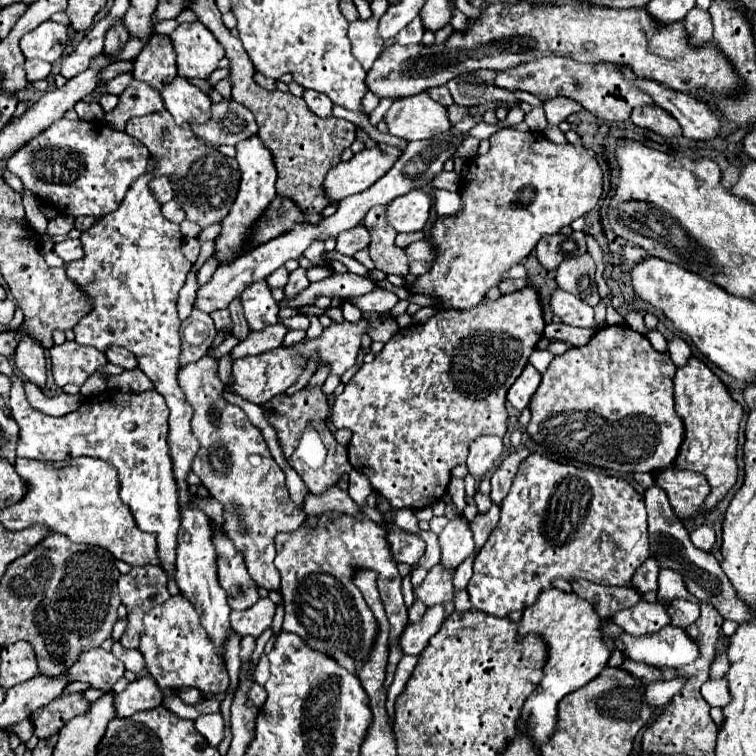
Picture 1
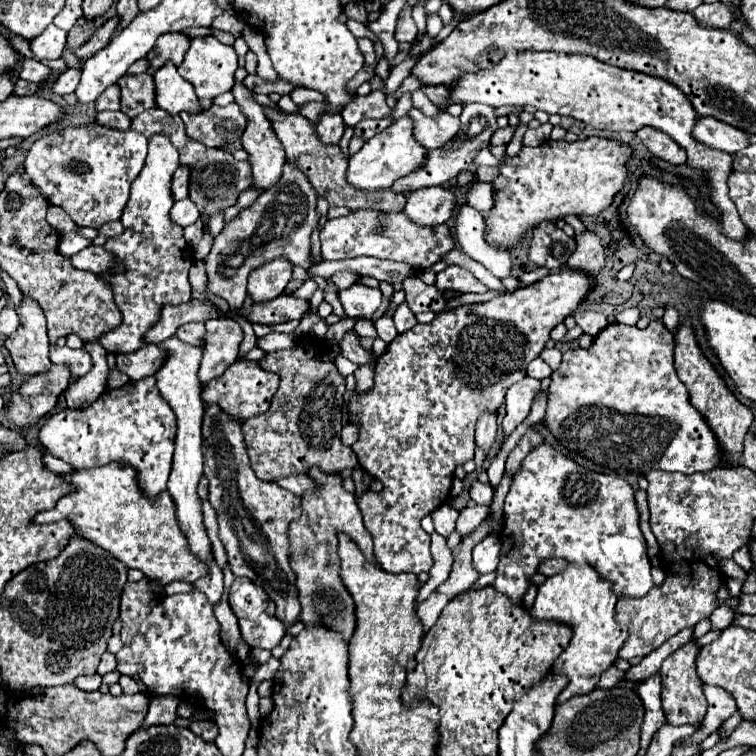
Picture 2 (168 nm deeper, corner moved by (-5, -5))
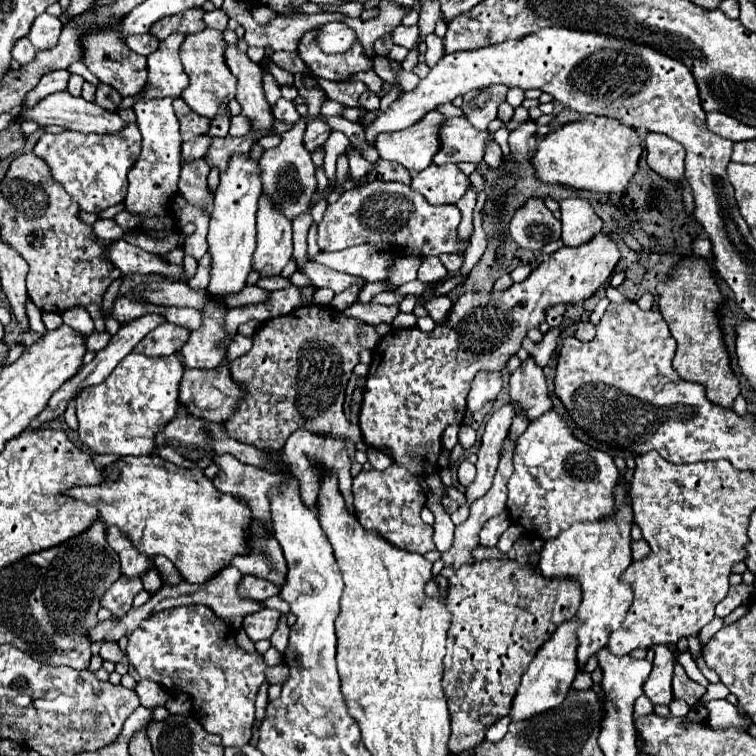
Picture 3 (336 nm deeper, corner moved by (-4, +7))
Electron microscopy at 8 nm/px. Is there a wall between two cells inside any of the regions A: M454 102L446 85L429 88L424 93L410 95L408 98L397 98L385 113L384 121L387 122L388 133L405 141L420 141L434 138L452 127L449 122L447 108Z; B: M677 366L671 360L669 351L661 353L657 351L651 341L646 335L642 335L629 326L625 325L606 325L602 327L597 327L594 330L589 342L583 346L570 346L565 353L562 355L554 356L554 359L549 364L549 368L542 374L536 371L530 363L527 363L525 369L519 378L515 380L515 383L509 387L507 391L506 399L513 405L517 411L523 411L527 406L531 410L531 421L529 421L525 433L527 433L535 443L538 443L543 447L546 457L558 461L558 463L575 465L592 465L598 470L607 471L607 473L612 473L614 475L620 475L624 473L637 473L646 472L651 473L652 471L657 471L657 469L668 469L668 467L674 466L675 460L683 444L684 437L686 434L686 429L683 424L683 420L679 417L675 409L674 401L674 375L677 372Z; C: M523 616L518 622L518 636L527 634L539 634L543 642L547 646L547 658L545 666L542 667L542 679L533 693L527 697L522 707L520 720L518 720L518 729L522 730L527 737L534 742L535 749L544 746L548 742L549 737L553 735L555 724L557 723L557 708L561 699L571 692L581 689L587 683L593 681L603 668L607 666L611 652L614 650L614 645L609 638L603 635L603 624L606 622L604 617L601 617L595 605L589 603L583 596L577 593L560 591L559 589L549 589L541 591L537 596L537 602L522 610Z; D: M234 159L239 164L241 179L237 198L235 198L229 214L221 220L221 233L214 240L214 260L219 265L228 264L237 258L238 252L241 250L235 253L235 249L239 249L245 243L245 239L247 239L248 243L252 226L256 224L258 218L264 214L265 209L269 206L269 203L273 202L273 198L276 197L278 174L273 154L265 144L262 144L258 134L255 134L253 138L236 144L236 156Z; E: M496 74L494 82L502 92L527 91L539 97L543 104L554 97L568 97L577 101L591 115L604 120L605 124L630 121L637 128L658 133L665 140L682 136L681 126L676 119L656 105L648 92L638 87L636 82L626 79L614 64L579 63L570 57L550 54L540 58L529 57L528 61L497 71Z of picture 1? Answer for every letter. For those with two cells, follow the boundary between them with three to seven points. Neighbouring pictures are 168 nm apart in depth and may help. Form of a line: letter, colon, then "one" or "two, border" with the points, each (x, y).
A: two, border (424, 93), (426, 92), (445, 107)
B: two, border (542, 374), (540, 383), (530, 397), (528, 405)
C: one
D: one
E: two, border (655, 105), (637, 106), (631, 112), (629, 120)

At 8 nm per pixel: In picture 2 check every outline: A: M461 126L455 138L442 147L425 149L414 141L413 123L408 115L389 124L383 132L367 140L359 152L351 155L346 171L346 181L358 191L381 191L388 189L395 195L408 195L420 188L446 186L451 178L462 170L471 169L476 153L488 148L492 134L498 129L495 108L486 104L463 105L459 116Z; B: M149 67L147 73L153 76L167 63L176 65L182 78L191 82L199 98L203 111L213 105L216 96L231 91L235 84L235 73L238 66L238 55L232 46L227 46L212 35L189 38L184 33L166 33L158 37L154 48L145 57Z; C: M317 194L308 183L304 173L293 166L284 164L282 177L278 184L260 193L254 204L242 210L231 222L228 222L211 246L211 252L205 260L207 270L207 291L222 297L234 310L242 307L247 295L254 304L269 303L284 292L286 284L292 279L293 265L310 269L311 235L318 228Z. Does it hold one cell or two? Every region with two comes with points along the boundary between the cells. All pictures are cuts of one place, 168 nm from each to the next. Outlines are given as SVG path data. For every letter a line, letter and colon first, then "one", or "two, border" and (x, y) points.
A: two, border (427, 149), (421, 164), (405, 175), (399, 176), (386, 188)
B: two, border (191, 38), (182, 61), (176, 66)
C: two, border (293, 264), (282, 256), (261, 263), (247, 277), (247, 294)

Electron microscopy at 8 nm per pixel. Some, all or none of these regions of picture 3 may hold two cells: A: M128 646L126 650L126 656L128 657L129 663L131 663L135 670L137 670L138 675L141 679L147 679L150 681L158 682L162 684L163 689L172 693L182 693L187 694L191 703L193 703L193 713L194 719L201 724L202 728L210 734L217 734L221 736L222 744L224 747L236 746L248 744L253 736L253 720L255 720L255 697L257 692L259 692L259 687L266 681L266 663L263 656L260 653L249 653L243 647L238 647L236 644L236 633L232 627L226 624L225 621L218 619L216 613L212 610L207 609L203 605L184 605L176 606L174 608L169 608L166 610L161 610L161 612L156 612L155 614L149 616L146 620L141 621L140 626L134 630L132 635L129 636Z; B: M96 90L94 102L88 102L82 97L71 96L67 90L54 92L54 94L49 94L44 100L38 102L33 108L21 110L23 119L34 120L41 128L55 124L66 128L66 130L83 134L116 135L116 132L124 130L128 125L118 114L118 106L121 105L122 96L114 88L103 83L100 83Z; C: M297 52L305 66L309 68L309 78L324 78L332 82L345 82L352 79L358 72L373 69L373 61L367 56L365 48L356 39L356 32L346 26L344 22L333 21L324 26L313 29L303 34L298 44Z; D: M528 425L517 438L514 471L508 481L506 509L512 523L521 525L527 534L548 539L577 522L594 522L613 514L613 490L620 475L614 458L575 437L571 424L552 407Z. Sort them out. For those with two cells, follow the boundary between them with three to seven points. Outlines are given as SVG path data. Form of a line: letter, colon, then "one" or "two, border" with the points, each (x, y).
A: one
B: two, border (93, 102), (109, 111), (117, 113)
C: two, border (317, 30), (317, 44), (327, 53), (343, 52), (355, 38)
D: one

